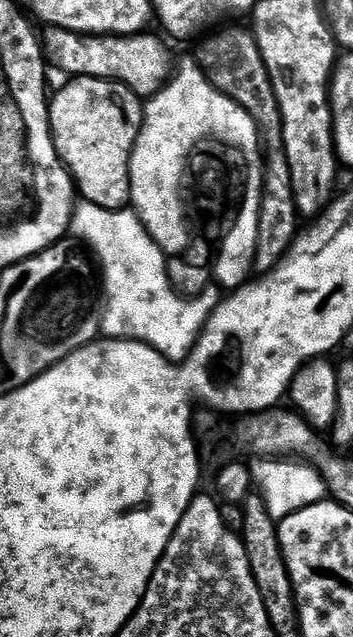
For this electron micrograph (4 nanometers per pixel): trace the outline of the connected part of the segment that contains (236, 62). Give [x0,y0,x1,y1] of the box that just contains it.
[197,29,283,151]

